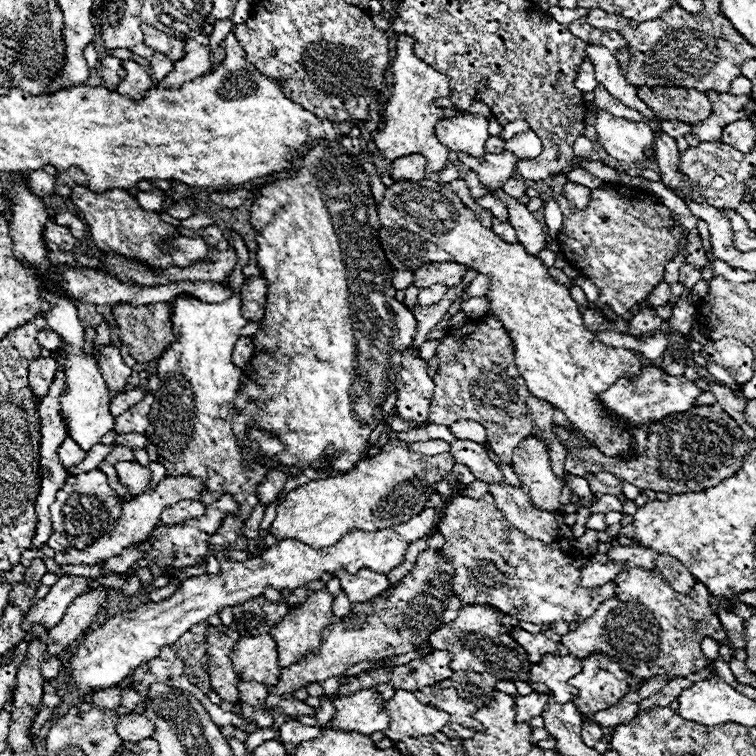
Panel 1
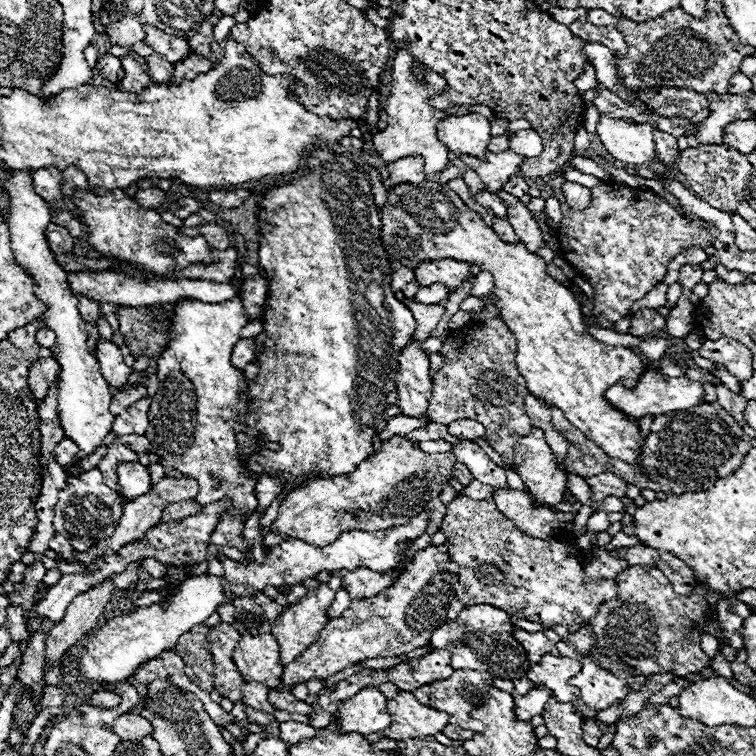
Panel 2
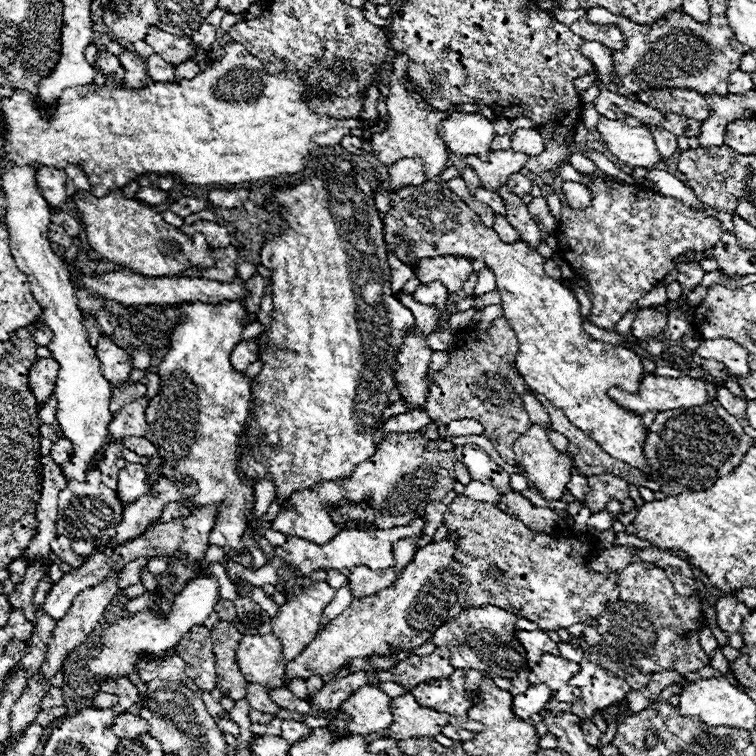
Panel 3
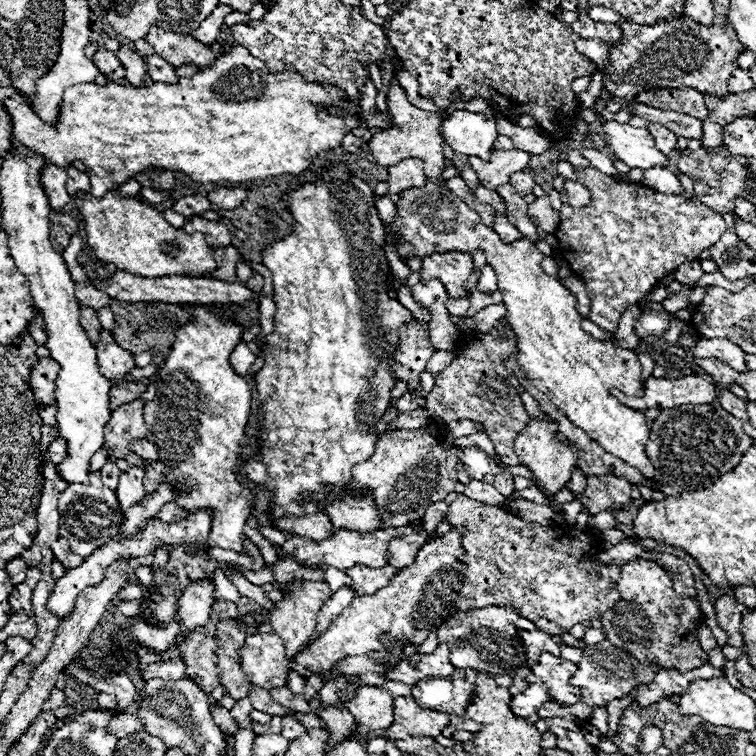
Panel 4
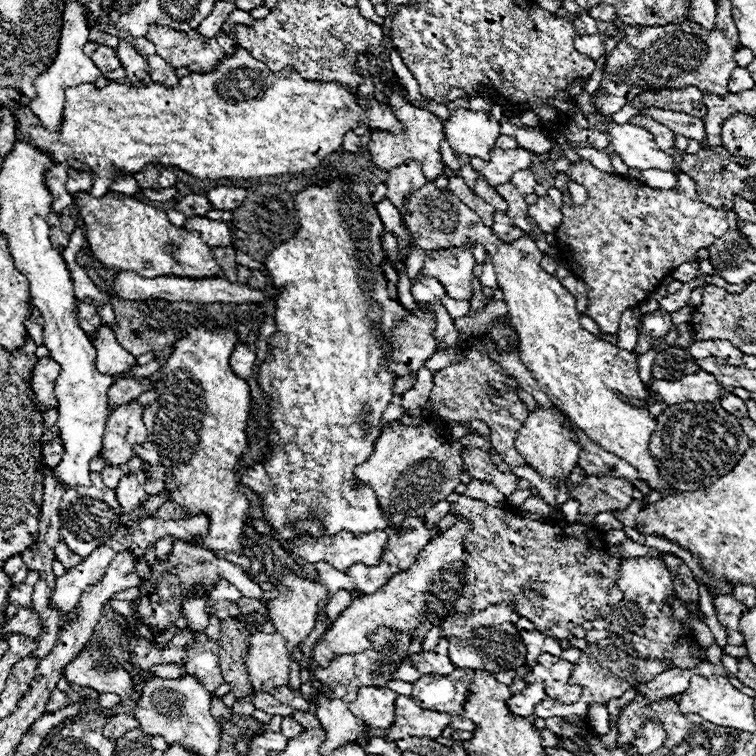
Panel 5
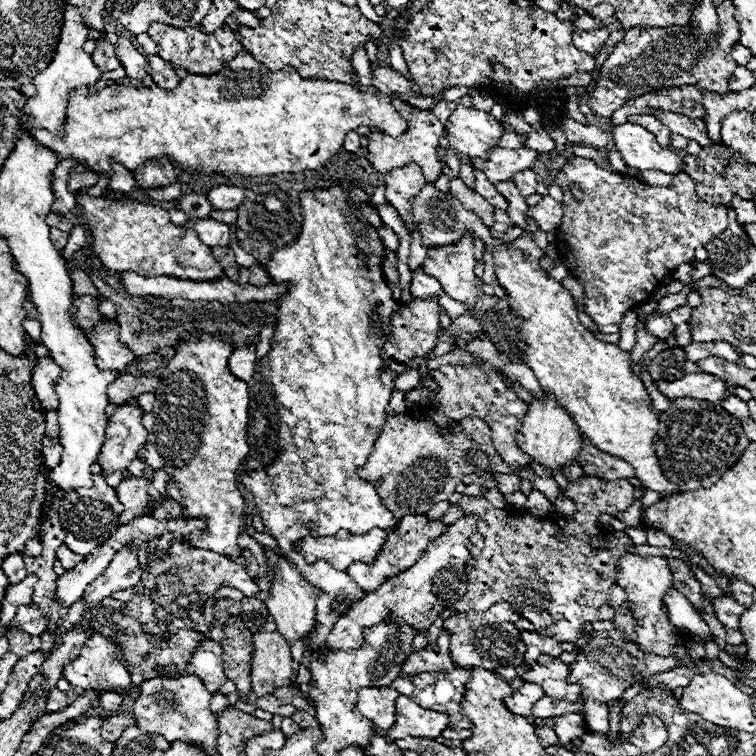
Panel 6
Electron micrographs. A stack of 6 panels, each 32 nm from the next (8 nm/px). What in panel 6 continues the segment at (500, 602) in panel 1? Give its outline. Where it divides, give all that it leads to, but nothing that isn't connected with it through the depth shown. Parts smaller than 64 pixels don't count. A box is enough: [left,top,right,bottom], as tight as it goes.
[454,476,634,642]

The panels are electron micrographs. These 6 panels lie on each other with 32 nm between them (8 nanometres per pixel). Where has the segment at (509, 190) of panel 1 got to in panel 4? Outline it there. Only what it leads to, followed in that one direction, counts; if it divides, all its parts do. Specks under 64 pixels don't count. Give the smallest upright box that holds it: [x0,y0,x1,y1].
[510,170,536,198]

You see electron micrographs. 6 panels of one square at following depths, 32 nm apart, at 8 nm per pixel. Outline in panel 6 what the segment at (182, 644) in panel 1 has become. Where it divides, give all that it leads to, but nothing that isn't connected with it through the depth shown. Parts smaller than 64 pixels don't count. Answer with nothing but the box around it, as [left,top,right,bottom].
[188,638,228,692]

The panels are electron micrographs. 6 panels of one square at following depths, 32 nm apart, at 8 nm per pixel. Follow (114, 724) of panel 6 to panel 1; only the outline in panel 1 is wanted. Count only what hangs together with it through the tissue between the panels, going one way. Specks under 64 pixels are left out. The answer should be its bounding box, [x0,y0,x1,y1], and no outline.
[116,714,152,742]

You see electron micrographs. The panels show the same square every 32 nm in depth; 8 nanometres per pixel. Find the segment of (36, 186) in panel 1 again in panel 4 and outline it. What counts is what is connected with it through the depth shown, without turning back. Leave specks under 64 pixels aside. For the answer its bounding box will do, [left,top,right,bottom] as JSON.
[42,166,70,210]

